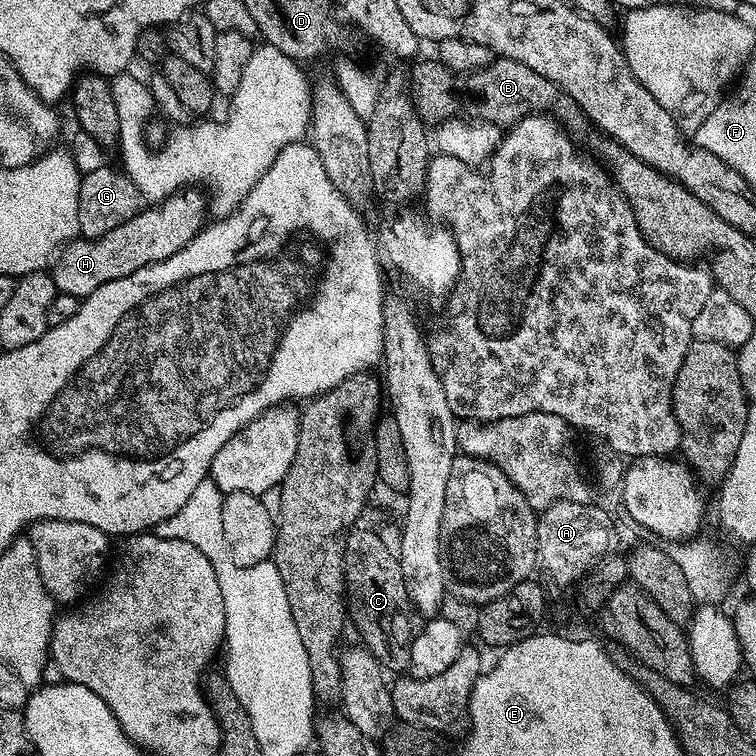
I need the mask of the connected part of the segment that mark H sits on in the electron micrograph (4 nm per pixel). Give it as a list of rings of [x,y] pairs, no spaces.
[[[185,187],[155,206],[145,207],[122,222],[122,226],[114,226],[110,234],[102,234],[96,240],[73,238],[67,241],[50,264],[50,275],[57,292],[77,298],[89,296],[98,290],[98,286],[106,286],[106,282],[126,278],[134,270],[142,270],[182,250],[200,231],[204,222],[202,212],[204,204],[206,208],[206,200],[200,197],[200,192],[199,187]]]

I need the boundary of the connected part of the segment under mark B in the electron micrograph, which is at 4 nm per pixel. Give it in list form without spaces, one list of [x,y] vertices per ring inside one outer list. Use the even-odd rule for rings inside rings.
[[[435,58],[419,60],[415,61],[417,64],[413,66],[412,76],[410,72],[406,84],[410,89],[412,105],[425,125],[435,126],[441,120],[459,117],[463,113],[460,111],[465,108],[469,117],[497,124],[500,129],[507,130],[524,116],[551,113],[551,108],[560,100],[560,123],[569,130],[585,127],[586,117],[578,105],[570,97],[562,95],[554,82],[542,78],[542,74],[530,70],[530,66],[522,66],[522,62],[496,58],[477,72],[457,74]]]

